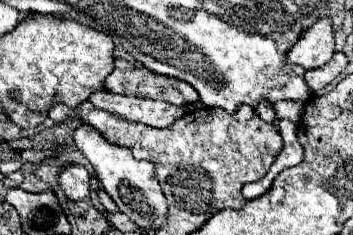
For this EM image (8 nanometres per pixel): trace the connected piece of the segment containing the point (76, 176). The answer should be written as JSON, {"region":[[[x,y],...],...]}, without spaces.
{"region":[[[70,165],[60,171],[60,187],[70,201],[84,201],[90,195],[90,175],[84,167]]]}

